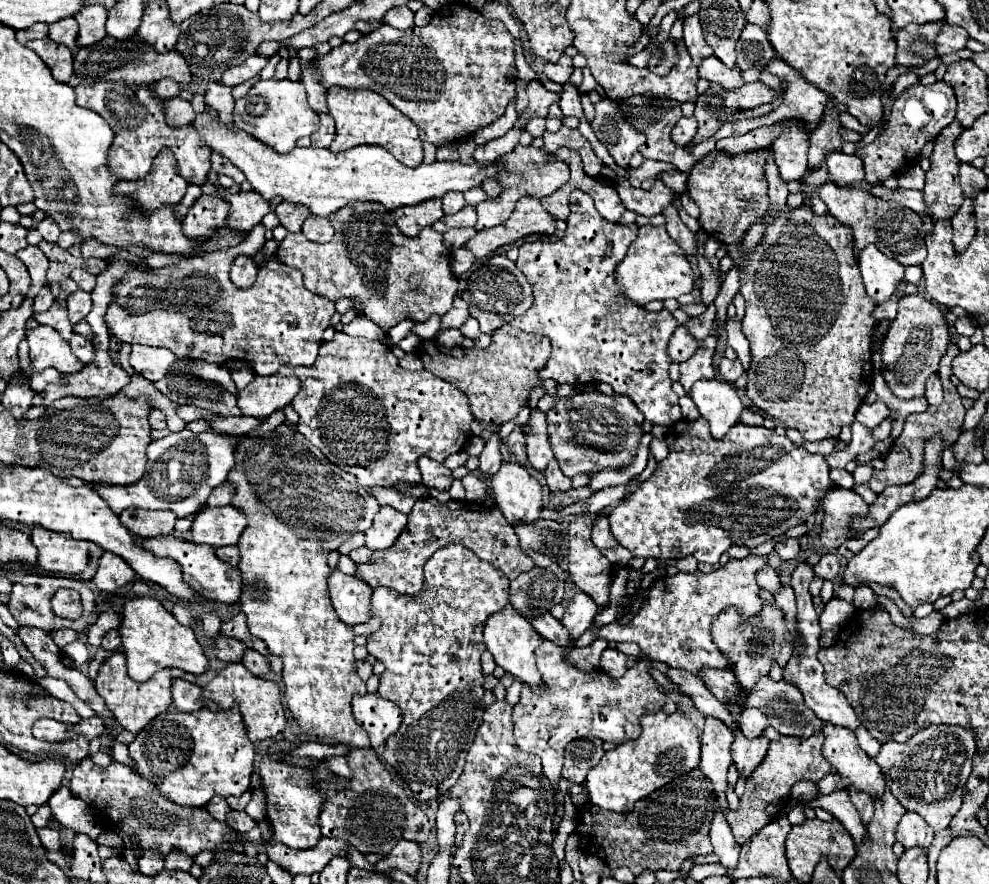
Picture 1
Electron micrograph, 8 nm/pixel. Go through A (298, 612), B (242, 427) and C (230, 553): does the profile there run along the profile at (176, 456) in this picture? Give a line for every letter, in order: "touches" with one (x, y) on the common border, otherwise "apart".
A: touches (234, 461)
B: touches (224, 433)
C: apart

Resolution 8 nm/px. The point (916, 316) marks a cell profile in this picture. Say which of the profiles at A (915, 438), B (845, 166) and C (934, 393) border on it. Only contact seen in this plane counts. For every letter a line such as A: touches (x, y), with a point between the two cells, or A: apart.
A: touches (942, 355)
B: apart
C: touches (925, 383)

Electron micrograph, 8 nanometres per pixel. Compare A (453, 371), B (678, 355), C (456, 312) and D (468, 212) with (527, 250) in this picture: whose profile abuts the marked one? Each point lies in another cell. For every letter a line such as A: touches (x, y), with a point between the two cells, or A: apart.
A: touches (547, 356)
B: touches (668, 343)
C: apart
D: apart

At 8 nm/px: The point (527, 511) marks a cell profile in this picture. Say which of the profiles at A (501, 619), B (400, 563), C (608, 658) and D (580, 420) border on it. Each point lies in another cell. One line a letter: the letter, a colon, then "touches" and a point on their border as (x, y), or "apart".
A: apart
B: touches (504, 516)
C: apart
D: apart

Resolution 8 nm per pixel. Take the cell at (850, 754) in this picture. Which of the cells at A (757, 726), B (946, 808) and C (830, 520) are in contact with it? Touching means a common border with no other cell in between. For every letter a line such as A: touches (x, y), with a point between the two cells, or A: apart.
A: apart
B: touches (877, 764)
C: apart

